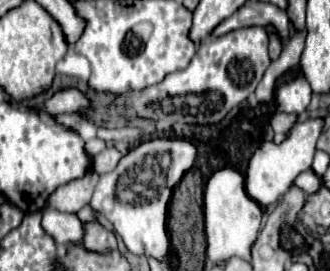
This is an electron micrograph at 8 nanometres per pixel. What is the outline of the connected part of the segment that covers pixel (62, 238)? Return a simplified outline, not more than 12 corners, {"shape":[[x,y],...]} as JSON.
{"shape":[[45,209],[41,225],[59,245],[83,243],[77,215]]}

